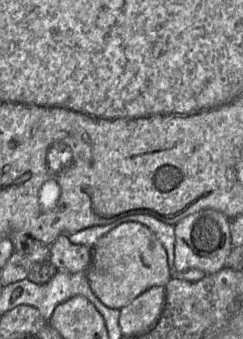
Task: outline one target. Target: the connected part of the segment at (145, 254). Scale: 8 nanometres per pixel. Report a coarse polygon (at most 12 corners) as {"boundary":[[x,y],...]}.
{"boundary":[[137,222],[98,239],[86,278],[122,309],[172,278],[164,246]]}

